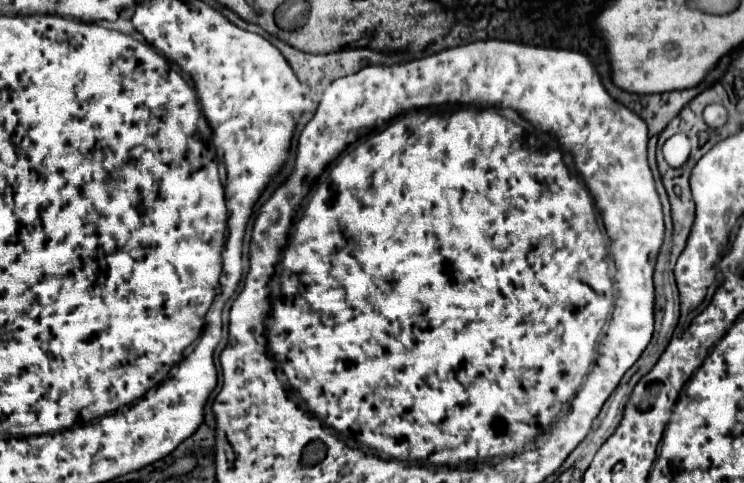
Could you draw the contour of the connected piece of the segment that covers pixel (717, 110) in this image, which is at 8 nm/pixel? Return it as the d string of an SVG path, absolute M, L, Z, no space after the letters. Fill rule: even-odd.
M710 104L704 108L704 122L712 128L720 128L724 126L728 120L728 112L722 104Z

